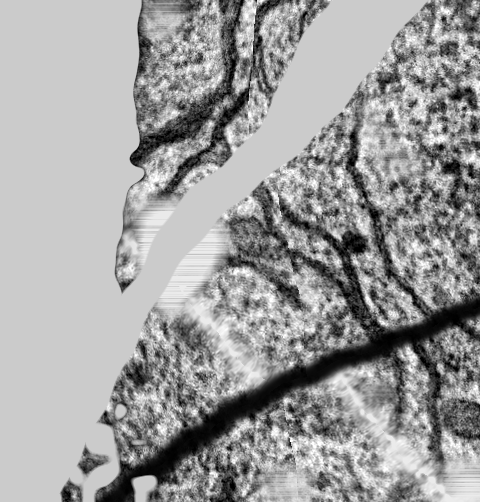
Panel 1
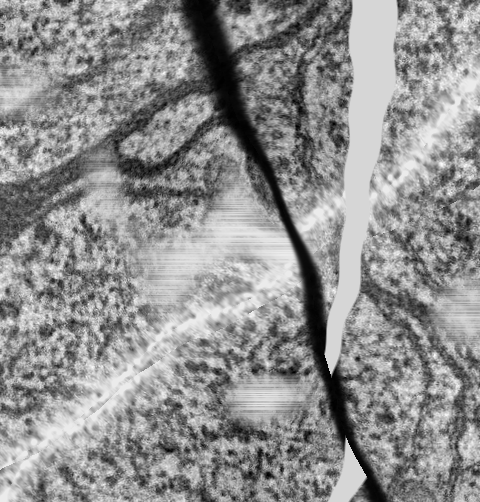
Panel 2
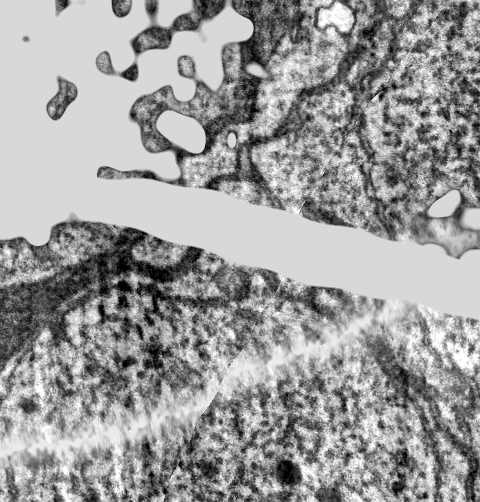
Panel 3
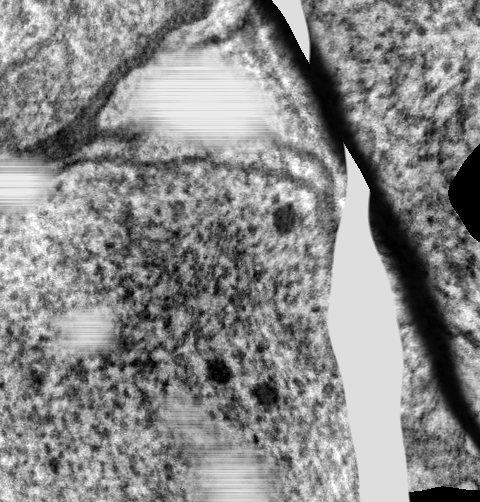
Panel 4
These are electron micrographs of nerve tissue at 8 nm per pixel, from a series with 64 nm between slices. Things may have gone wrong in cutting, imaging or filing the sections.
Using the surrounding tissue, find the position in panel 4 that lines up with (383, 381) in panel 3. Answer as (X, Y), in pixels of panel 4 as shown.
(326, 262)

